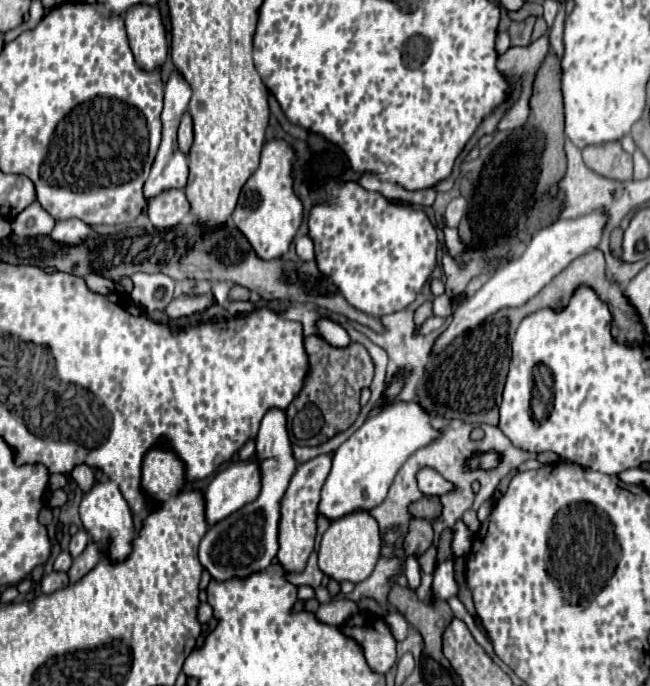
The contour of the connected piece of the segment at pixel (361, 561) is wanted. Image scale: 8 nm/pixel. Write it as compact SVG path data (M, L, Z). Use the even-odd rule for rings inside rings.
M356 511L330 523L318 549L318 565L324 575L336 579L338 583L342 581L360 583L366 577L370 577L380 557L380 551L382 551L382 541L380 541L380 527L376 519L366 511Z

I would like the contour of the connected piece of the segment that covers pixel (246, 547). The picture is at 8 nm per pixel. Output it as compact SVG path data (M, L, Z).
M270 409L262 419L258 437L256 437L256 461L260 465L262 489L260 495L238 509L230 517L212 525L200 541L198 559L204 569L212 575L214 581L228 581L232 577L250 577L268 569L278 553L278 523L280 523L280 501L286 493L290 477L296 471L296 459L286 431L286 415L280 409Z

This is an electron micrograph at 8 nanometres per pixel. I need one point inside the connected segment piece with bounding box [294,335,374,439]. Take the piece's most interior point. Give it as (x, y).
(338, 375)

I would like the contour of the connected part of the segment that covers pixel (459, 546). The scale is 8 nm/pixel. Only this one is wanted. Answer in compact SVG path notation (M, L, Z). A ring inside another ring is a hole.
M458 521L452 527L452 531L454 531L454 539L452 539L452 553L454 553L454 557L466 555L470 551L470 531L468 531L468 527L462 521Z

